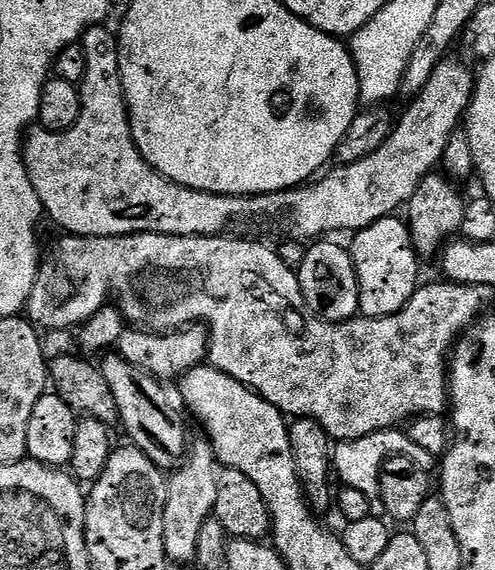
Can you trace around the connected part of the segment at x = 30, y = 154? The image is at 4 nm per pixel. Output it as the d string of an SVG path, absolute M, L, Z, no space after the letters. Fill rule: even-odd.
M104 24L92 26L82 39L86 52L86 76L79 85L82 112L74 128L61 134L43 128L29 129L22 147L24 167L30 184L34 184L34 192L38 192L38 200L44 206L44 214L52 217L64 232L77 238L120 238L123 234L146 233L191 238L220 236L227 231L224 229L231 222L244 222L247 218L269 218L272 222L280 222L281 228L289 230L292 233L289 235L296 240L320 238L323 234L334 233L335 230L361 230L378 220L391 218L407 207L418 184L422 184L426 175L440 166L442 152L446 152L446 144L452 133L465 121L478 85L474 74L468 71L467 64L459 62L455 56L449 56L438 64L438 68L434 68L434 76L426 80L426 88L422 88L422 92L418 92L407 103L404 115L395 119L390 136L384 141L382 148L378 148L378 152L370 152L366 160L358 160L349 166L337 165L336 170L329 169L323 176L299 188L274 194L208 194L205 190L192 190L189 186L180 186L169 178L162 177L138 152L122 88L120 43L117 35L113 31L111 34L106 27Z

